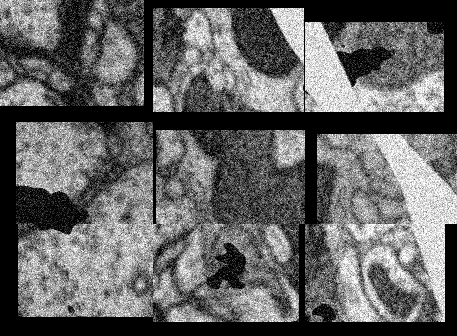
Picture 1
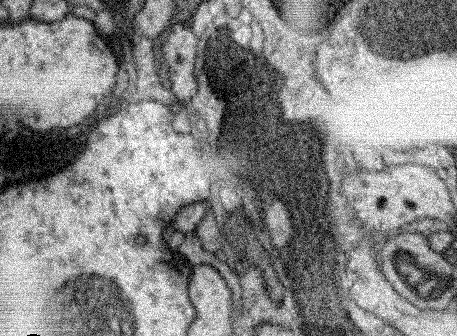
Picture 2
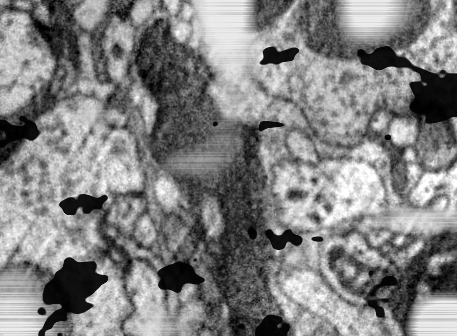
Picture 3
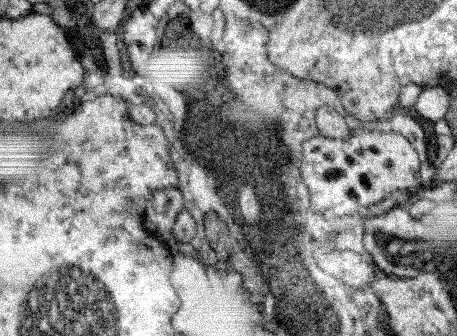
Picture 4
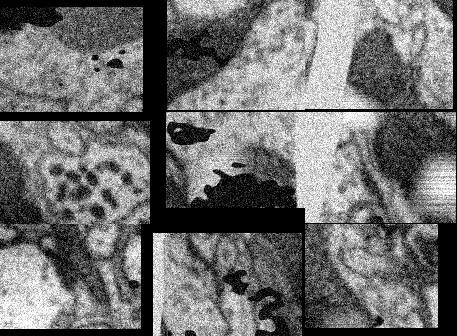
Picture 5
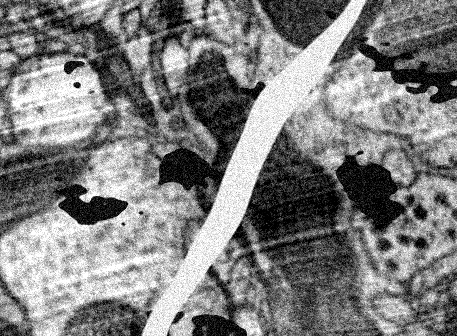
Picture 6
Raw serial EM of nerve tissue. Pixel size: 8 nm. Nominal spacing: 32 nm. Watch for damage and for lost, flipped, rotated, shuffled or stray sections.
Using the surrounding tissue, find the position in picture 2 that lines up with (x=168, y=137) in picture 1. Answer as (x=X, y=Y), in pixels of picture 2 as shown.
(x=186, y=70)

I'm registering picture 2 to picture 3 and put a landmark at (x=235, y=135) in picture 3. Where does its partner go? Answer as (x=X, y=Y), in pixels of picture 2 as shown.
(x=298, y=140)

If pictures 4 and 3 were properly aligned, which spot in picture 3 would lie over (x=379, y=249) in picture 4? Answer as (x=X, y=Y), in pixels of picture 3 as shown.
(x=337, y=273)

